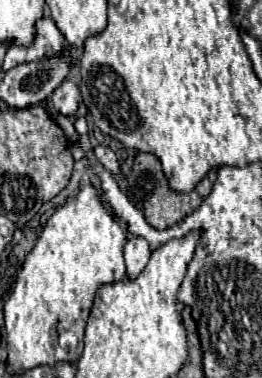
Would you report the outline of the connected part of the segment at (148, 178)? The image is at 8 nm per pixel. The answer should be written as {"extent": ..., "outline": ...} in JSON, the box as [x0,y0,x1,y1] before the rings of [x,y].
{"extent":[128,153,218,229],"outline":[[[138,153],[134,159],[134,167],[132,167],[132,175],[128,177],[128,193],[132,203],[144,213],[146,221],[154,227],[154,229],[168,229],[176,223],[180,223],[186,215],[190,215],[194,209],[200,207],[200,203],[204,201],[204,197],[210,193],[214,179],[218,175],[218,169],[212,169],[190,193],[178,193],[174,189],[170,189],[166,175],[162,171],[160,159],[152,153]]]}

